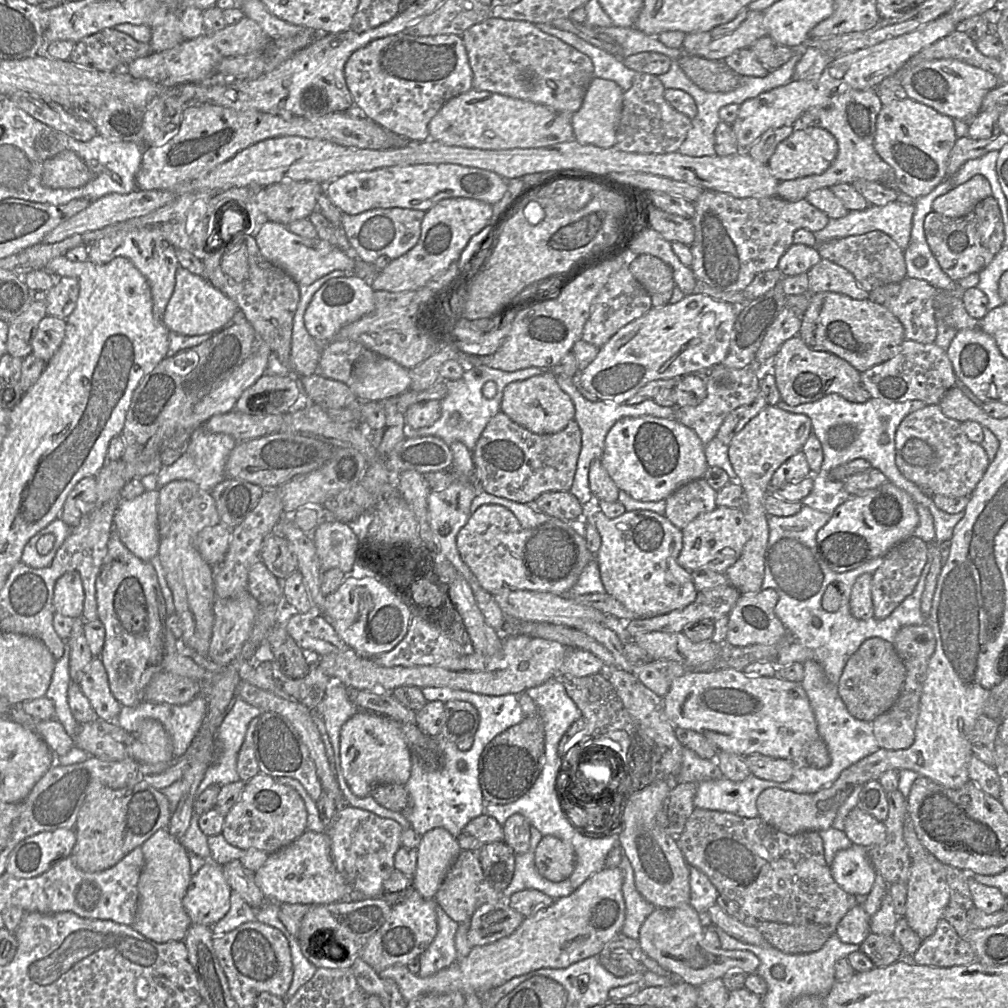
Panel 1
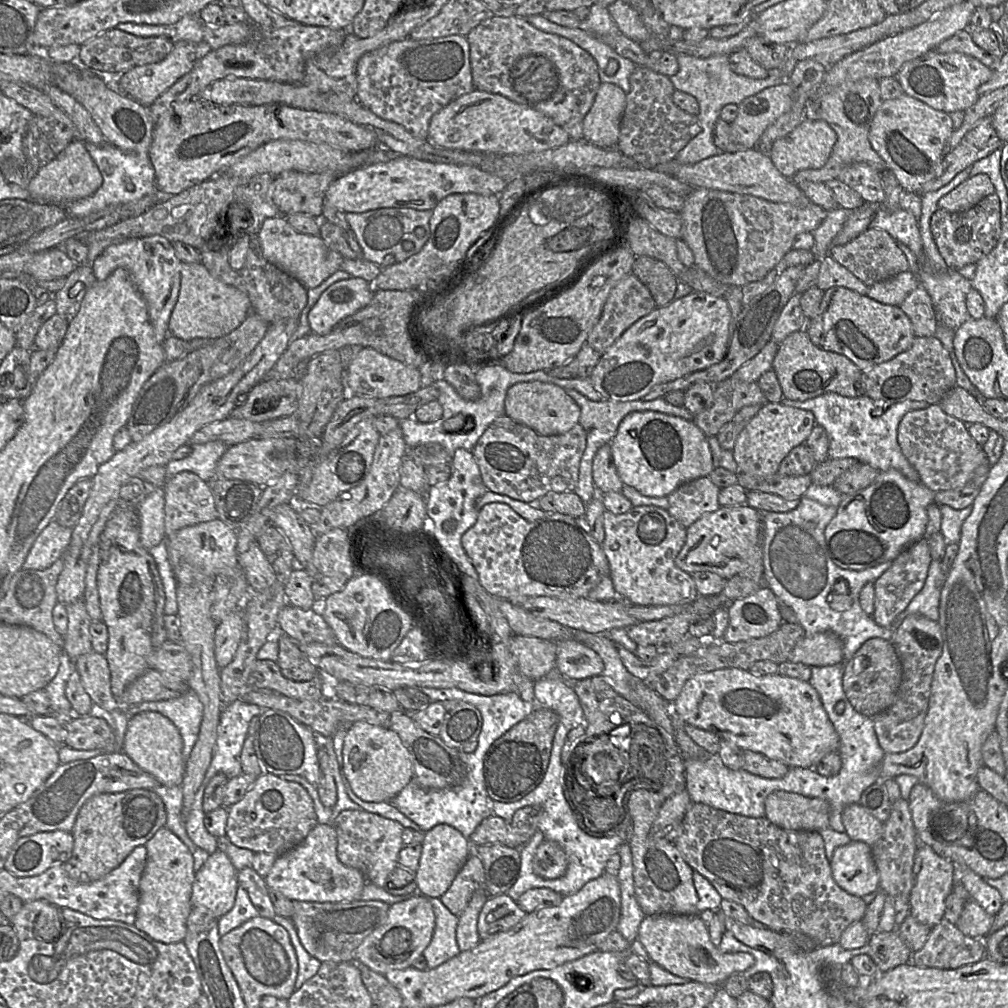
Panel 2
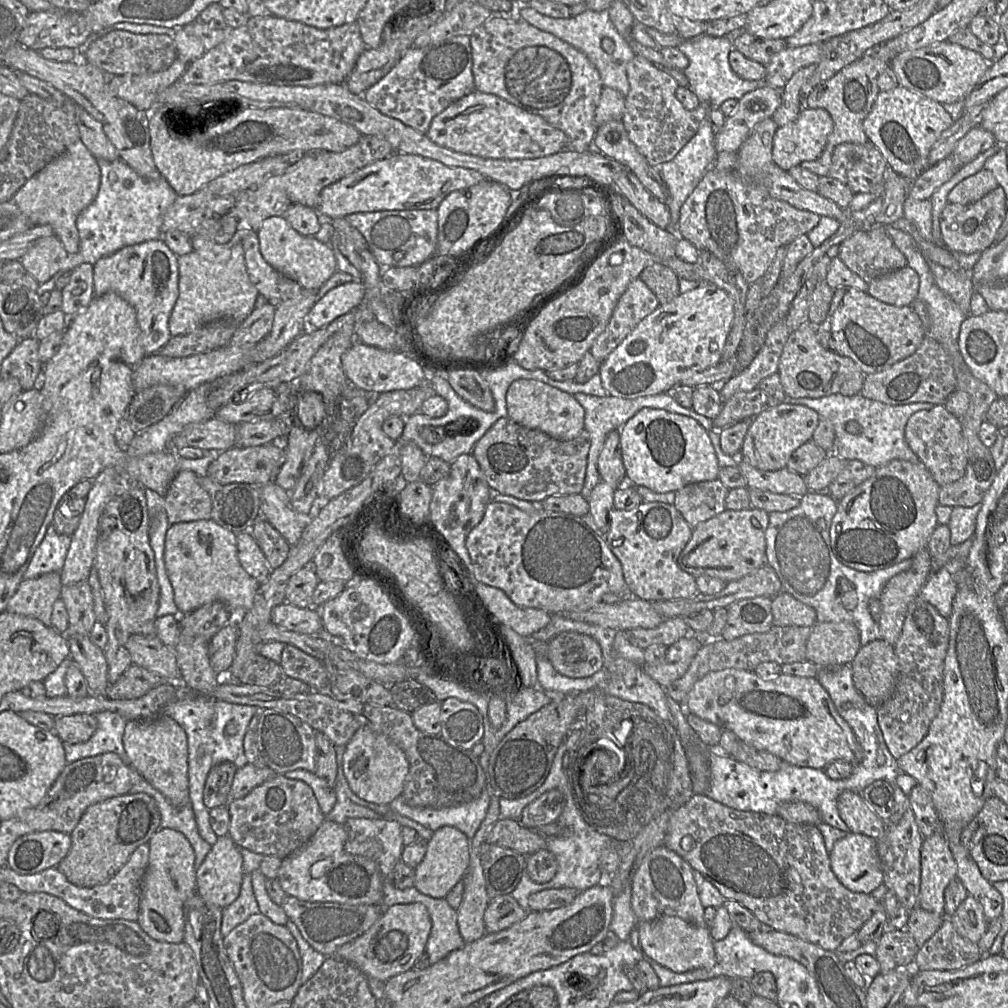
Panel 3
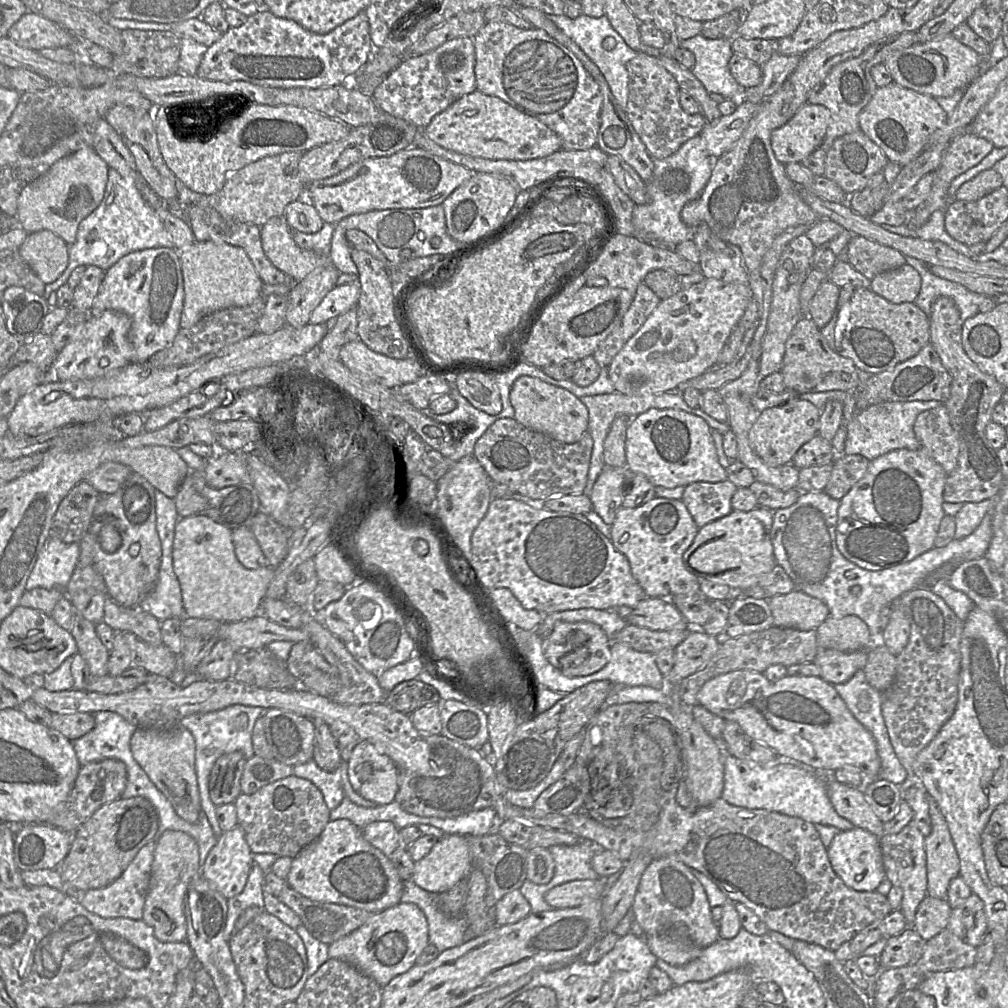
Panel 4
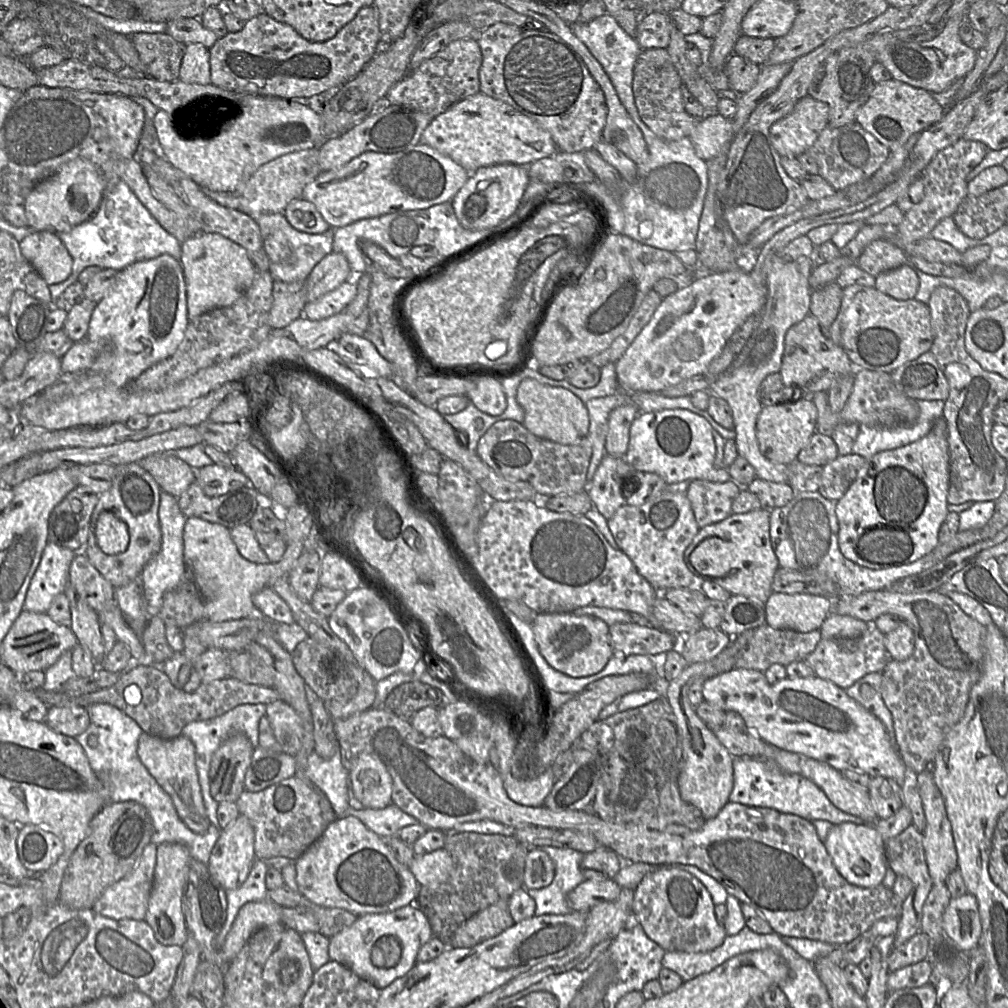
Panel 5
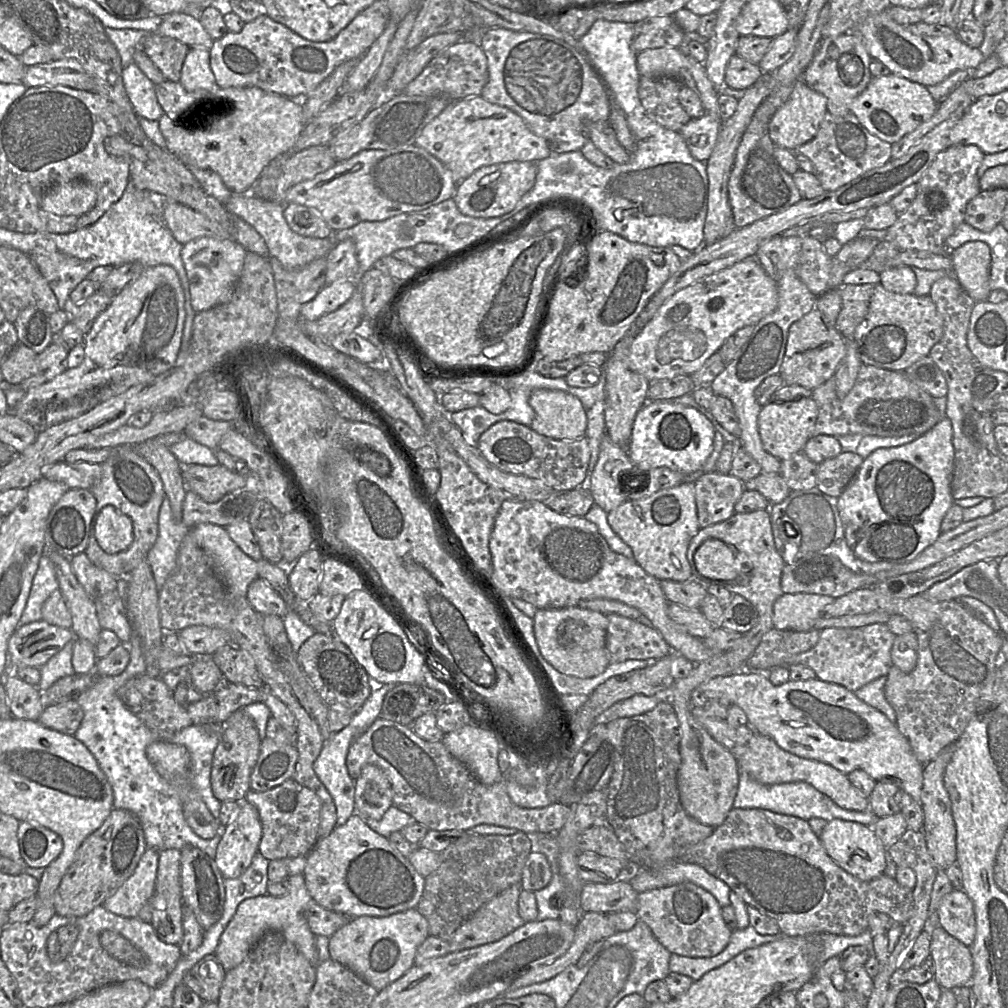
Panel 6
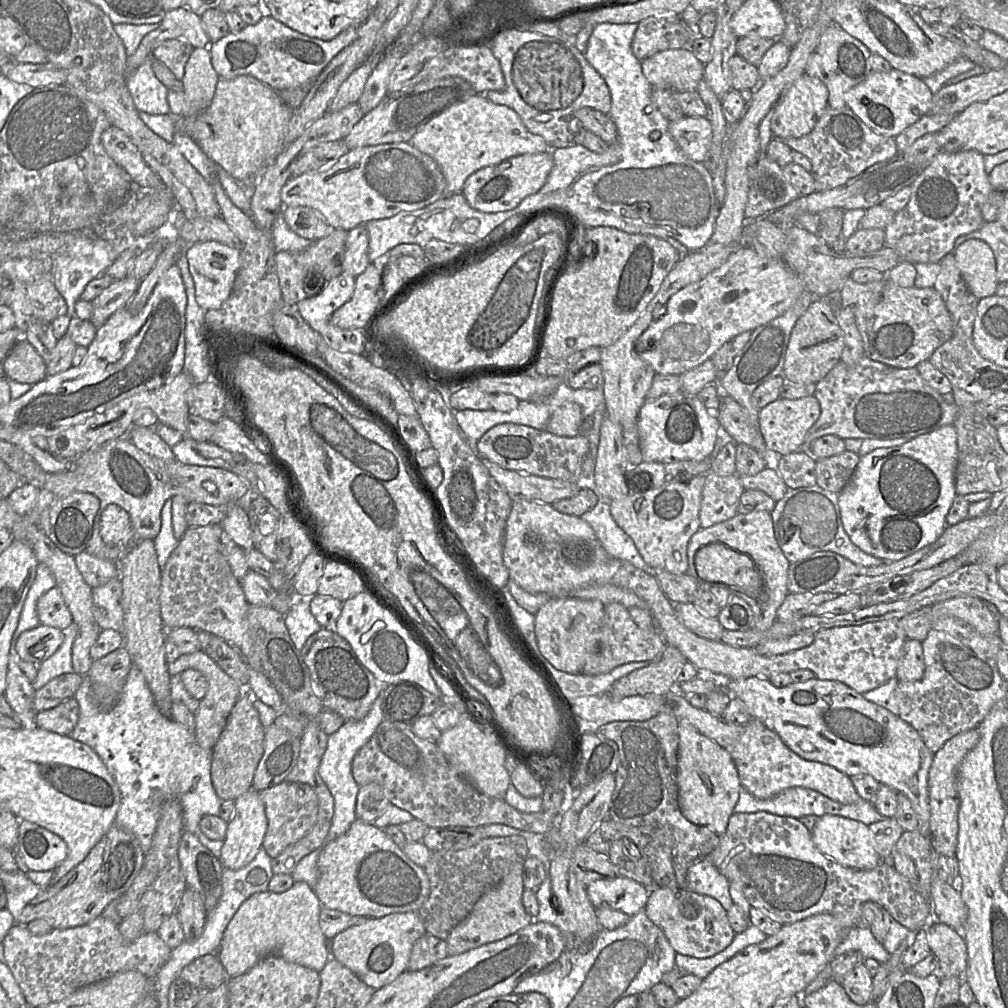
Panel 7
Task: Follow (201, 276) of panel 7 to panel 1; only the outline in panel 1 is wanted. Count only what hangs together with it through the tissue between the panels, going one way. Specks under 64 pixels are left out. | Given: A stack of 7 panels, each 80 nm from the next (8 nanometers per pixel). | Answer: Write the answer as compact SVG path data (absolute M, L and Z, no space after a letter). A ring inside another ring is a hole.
M179 266L176 271L174 291L165 308L162 322L169 331L185 336L196 336L222 330L238 311L237 304L206 278Z

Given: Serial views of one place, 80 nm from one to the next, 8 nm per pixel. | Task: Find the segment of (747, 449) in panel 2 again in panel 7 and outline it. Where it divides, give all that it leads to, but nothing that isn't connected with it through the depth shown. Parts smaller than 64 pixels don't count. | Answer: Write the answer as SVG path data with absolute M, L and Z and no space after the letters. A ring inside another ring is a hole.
M813 396L801 399L783 399L768 404L760 410L760 432L768 452L783 456L803 448L805 437L820 417L821 409L817 398Z

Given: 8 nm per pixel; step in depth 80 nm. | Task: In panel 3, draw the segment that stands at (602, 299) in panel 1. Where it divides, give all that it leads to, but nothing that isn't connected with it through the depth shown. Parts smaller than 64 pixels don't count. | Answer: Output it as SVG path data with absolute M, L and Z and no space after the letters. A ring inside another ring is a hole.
M640 279L632 280L620 296L605 329L594 340L590 352L600 362L624 340L624 338L660 305L656 295Z

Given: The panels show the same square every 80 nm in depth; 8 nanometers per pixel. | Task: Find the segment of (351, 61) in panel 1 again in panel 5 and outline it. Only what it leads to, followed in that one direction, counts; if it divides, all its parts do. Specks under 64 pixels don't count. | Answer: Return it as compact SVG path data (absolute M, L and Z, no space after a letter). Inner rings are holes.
M477 36L453 41L416 69L408 71L389 89L385 100L389 104L404 105L436 117L457 101L480 91L481 63L482 53Z

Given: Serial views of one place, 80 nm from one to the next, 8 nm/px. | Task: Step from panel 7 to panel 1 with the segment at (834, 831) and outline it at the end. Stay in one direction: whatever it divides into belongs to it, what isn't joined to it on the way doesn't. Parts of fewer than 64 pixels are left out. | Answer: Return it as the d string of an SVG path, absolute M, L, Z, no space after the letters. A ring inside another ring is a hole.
M860 845L838 851L830 870L835 882L851 895L867 897L875 882L876 870L868 857L868 848Z

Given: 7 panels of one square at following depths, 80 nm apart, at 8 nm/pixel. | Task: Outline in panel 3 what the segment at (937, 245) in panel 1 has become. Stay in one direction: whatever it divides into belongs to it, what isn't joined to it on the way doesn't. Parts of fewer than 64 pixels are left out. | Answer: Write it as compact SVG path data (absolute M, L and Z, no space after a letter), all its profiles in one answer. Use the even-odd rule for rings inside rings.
M1000 186L974 203L966 205L948 203L940 217L941 239L944 246L950 252L982 253L995 242L996 234L1005 219L1006 212L1006 195Z

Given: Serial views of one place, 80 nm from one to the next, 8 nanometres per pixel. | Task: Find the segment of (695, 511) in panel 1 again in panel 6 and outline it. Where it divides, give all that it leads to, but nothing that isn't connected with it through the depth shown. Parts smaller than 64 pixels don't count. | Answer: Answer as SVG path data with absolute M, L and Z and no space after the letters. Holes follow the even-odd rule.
M706 472L694 482L697 519L700 528L722 522L735 514L735 504L745 487L737 477Z

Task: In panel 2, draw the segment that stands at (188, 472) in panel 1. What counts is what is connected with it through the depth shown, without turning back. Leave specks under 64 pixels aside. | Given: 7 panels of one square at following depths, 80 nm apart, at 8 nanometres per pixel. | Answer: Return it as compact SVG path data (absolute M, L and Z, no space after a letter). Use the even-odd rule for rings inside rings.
M221 441L191 444L191 454L183 459L170 460L166 465L168 479L182 471L196 474L204 482L216 477L216 465L228 446Z

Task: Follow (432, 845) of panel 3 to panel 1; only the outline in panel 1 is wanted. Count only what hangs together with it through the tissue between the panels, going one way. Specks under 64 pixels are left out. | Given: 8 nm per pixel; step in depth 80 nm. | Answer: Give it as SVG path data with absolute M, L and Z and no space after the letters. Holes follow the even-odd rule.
M434 828L422 836L417 848L414 888L425 898L435 898L455 859L462 851L457 839L444 828Z

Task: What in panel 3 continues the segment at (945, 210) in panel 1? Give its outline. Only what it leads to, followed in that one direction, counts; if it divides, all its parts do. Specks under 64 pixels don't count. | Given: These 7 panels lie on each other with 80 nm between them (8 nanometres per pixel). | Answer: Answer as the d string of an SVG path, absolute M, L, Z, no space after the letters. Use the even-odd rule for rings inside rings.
M982 169L958 183L948 194L948 203L970 204L980 200L999 186L993 173Z

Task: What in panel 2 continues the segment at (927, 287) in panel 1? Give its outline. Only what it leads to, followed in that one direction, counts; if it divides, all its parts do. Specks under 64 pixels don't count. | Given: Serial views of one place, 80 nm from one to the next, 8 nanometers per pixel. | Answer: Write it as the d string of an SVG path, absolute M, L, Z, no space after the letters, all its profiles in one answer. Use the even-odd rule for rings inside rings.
M919 284L899 307L910 319L915 337L935 335L937 315L932 299L922 284Z

